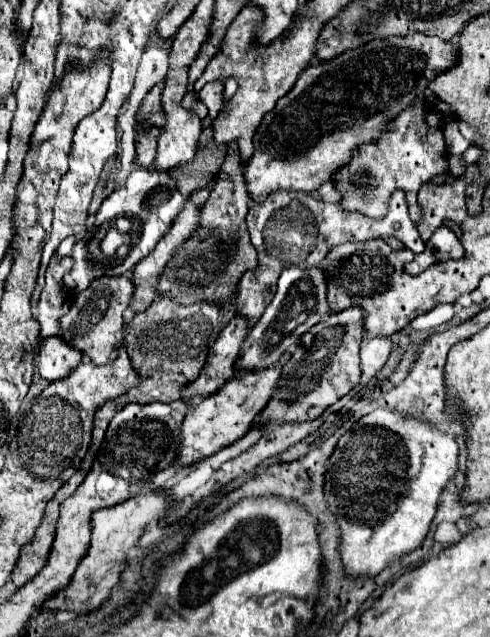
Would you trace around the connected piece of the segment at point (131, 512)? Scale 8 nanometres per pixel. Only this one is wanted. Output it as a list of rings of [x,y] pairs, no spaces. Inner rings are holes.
[[[156,492],[156,494],[134,496],[122,504],[116,504],[114,508],[96,510],[90,518],[90,526],[92,526],[90,552],[78,564],[78,570],[74,572],[70,586],[66,586],[66,590],[58,590],[58,594],[54,594],[54,598],[50,598],[50,602],[46,602],[46,606],[42,608],[52,610],[52,612],[58,612],[58,610],[90,612],[98,608],[110,596],[112,586],[118,582],[118,576],[124,566],[122,558],[130,548],[138,544],[144,532],[144,526],[148,526],[150,522],[160,522],[172,506],[174,504],[162,492]]]

